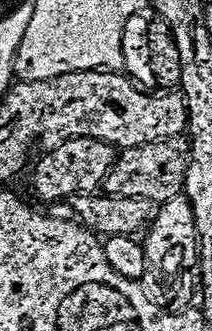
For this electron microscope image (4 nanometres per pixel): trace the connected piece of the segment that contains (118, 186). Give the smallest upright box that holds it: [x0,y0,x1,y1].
[99,136,189,198]

